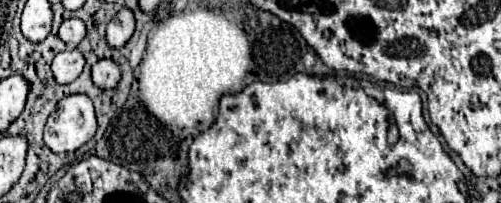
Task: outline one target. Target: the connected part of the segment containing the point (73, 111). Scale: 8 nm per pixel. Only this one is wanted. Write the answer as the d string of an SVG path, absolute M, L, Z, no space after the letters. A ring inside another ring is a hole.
M71 94L67 98L63 98L57 104L55 114L49 118L45 132L43 132L43 142L45 146L55 152L55 154L65 154L65 152L75 152L77 148L81 148L83 144L87 144L97 130L97 120L95 120L95 110L93 110L93 102L85 96L85 94Z

